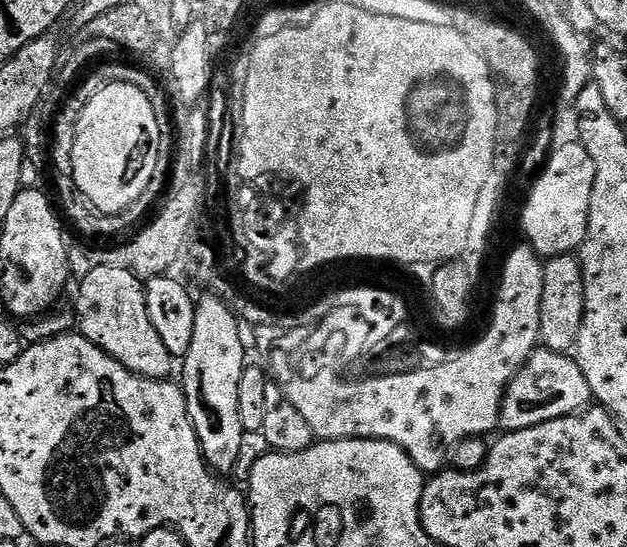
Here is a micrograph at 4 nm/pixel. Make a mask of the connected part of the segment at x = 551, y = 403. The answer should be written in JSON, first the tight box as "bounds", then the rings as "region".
{"bounds":[499,350,592,433],"region":[[[536,350],[523,363],[519,373],[515,375],[506,392],[503,393],[503,405],[499,411],[499,428],[504,433],[516,432],[517,430],[525,430],[529,426],[537,426],[541,422],[549,422],[562,416],[572,416],[575,412],[583,411],[592,403],[592,400],[589,382],[585,382],[585,374],[574,355],[565,352]]]}

